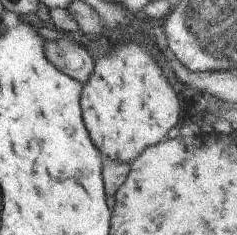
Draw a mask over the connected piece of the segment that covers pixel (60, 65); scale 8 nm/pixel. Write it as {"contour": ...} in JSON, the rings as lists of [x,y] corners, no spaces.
{"contour":[[[70,40],[57,42],[44,41],[45,57],[64,74],[84,84],[92,74],[93,60],[88,52],[77,43]]]}

